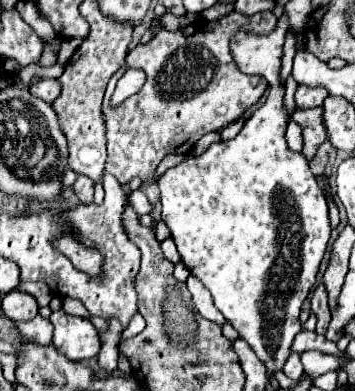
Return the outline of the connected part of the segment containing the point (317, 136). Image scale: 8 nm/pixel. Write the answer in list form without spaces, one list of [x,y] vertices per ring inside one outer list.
[[[321,108],[297,110],[291,116],[303,128],[303,140],[305,140],[305,146],[309,146],[309,148],[317,148],[327,138],[327,134],[325,134],[325,122],[321,120],[321,112],[323,112]]]

